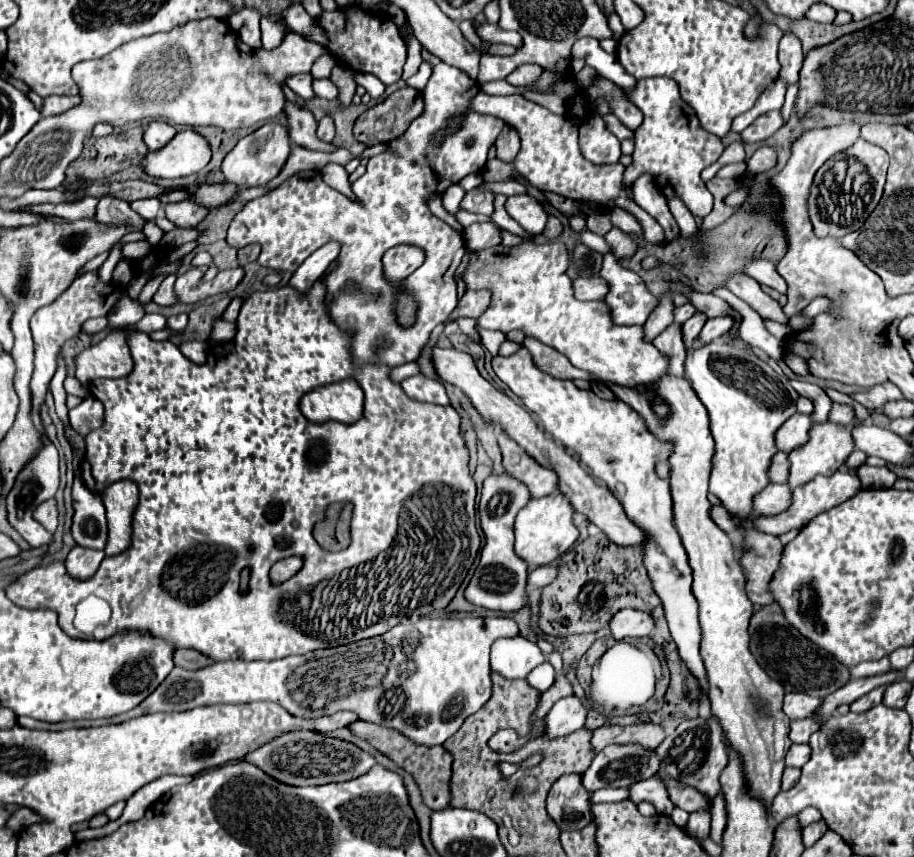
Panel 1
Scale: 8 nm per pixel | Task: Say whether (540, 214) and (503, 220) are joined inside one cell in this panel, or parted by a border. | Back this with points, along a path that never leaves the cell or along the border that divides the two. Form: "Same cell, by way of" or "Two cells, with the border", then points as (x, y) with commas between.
Two cells, with the border (507, 198), (506, 203), (504, 204), (506, 212), (510, 215), (510, 218), (513, 218), (526, 232), (528, 232), (528, 234), (531, 234), (531, 238)

